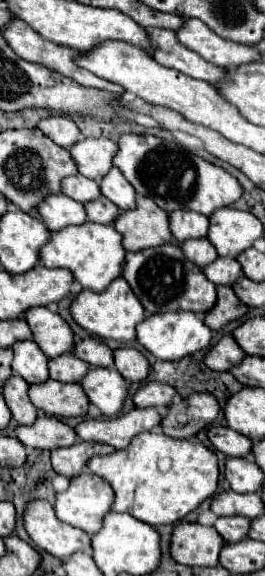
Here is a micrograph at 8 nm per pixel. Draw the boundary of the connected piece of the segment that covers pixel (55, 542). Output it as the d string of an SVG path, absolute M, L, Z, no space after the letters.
M48 500L28 502L22 520L32 542L44 552L60 560L66 554L74 554L74 550L86 550L90 554L90 536L80 528L60 522Z

